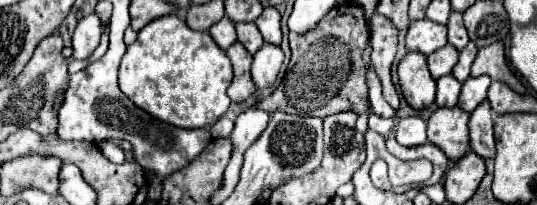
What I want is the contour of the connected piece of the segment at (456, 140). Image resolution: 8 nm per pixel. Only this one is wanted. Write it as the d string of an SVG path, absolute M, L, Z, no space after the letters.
M441 107L427 121L429 141L437 145L451 161L461 159L469 151L467 119L469 113L461 111L459 107Z

